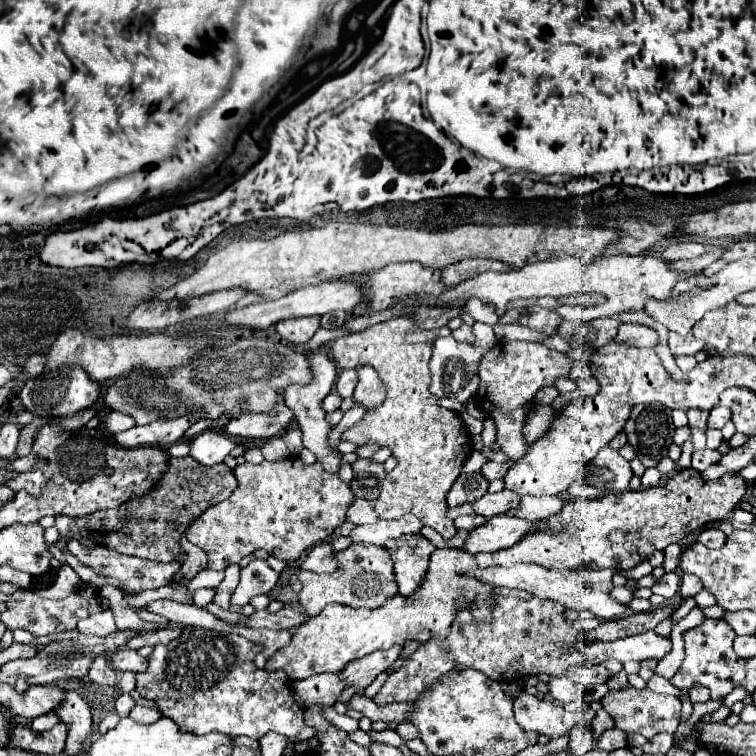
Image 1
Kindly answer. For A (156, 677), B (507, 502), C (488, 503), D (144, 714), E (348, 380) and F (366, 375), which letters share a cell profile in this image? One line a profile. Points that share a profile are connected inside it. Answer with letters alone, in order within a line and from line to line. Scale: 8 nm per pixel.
A
B C
D
E
F

